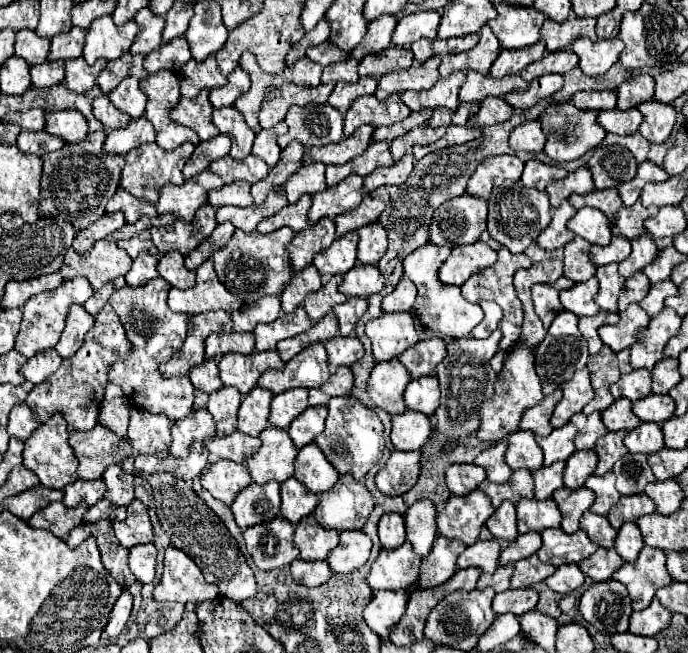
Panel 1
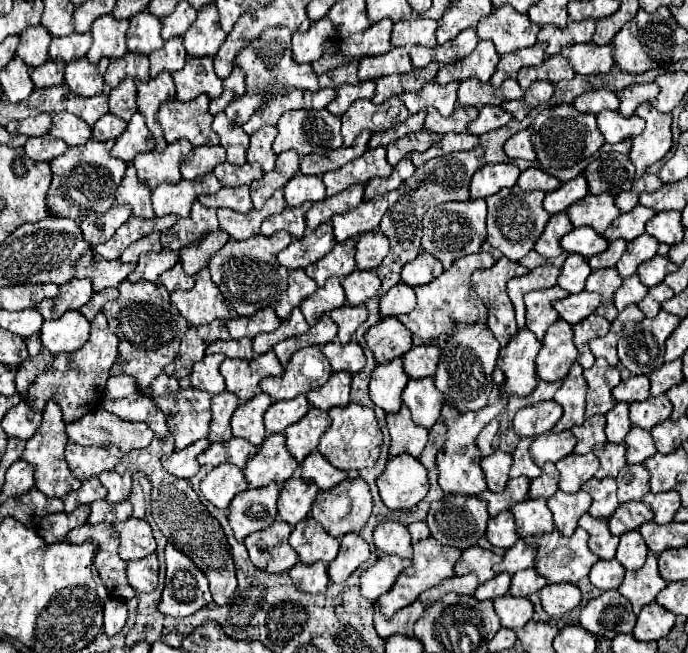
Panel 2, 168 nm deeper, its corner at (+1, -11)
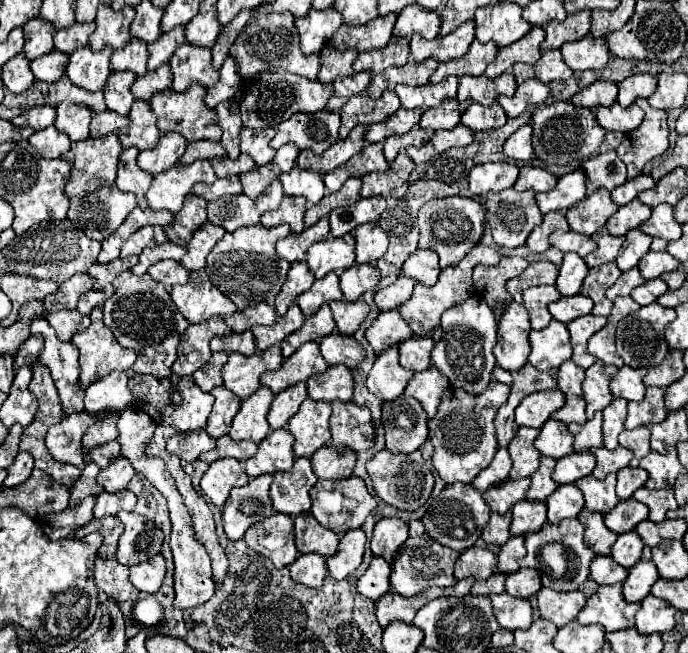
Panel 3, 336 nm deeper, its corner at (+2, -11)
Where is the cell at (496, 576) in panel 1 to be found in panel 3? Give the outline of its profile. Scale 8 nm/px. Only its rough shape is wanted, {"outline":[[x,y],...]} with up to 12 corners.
{"outline":[[504,573],[474,583],[472,595],[496,595],[504,591]]}

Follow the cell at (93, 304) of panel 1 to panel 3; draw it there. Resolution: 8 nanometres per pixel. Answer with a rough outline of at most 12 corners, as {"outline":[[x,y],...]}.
{"outline":[[114,287],[88,291],[78,301],[78,311],[90,315],[98,305],[104,305],[114,295]]}

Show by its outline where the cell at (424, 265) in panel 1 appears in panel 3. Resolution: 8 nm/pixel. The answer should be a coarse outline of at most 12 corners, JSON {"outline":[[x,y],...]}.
{"outline":[[418,249],[402,267],[402,273],[422,285],[436,285],[438,255]]}

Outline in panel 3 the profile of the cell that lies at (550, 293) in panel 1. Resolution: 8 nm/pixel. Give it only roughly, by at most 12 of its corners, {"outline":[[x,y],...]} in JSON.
{"outline":[[554,285],[524,291],[532,329],[552,321],[548,303],[562,295]]}

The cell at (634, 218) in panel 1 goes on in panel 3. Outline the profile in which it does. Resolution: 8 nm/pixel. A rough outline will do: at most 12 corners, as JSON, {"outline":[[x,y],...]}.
{"outline":[[630,201],[606,223],[610,235],[620,237],[640,227],[652,209]]}

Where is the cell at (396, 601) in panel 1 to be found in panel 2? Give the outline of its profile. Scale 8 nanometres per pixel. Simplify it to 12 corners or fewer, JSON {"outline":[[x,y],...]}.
{"outline":[[415,541],[413,563],[377,601],[383,615],[453,577],[459,549]]}

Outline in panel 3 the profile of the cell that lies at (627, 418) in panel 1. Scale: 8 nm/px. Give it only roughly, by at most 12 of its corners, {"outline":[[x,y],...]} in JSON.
{"outline":[[626,399],[604,409],[604,447],[618,447],[624,431]]}

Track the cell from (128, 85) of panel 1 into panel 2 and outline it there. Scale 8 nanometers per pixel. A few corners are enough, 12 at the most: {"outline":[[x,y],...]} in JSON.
{"outline":[[135,79],[109,91],[109,113],[129,121],[137,111]]}

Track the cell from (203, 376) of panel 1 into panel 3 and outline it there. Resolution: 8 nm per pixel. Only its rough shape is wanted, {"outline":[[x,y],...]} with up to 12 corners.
{"outline":[[224,351],[212,353],[192,377],[202,391],[222,385],[220,369],[228,359]]}

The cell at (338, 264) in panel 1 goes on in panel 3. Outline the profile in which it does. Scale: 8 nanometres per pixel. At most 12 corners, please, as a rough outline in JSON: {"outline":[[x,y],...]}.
{"outline":[[354,235],[310,247],[306,263],[316,279],[354,265]]}

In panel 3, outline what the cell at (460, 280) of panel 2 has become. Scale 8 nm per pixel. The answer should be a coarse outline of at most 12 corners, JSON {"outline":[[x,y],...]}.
{"outline":[[478,243],[466,259],[442,269],[434,287],[416,283],[398,313],[416,335],[474,295],[474,265],[500,255]]}

